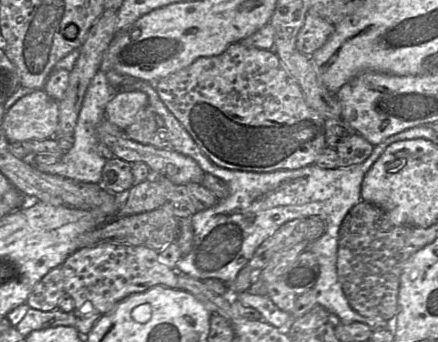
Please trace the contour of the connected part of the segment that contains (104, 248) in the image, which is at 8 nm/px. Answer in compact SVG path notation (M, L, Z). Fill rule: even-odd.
M103 243L80 248L61 265L65 293L74 300L75 308L108 314L127 296L144 292L156 285L178 288L178 272L165 265L160 253L145 246Z

